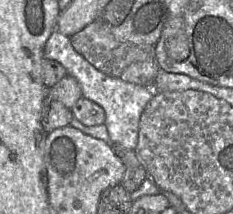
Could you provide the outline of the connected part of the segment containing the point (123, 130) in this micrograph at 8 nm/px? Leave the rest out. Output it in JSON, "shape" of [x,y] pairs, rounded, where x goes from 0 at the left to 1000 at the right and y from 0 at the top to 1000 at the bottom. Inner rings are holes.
{"shape":[[[240,140],[206,178],[185,238],[189,271],[240,285],[313,360],[348,411],[352,458],[425,491],[451,523],[446,584],[485,673],[579,701],[592,664],[597,565],[614,514],[665,444],[644,407],[532,383],[506,360],[472,360],[399,313],[313,224],[300,178]]]}

